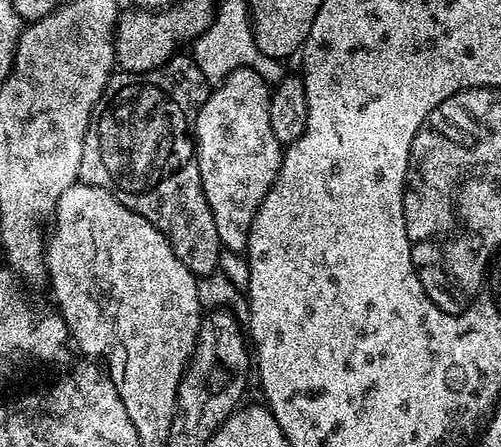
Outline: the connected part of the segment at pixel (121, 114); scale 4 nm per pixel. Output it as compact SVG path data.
M177 53L160 67L155 67L142 73L121 70L119 73L113 74L102 93L102 97L97 101L92 110L90 125L84 138L84 144L82 145L82 167L80 168L79 178L79 182L89 183L98 189L106 189L115 199L122 201L122 205L126 205L134 213L138 213L146 221L150 221L150 225L157 227L166 237L166 241L174 249L174 257L178 257L178 261L182 261L182 265L186 265L186 269L190 269L193 275L197 277L212 275L219 268L219 259L222 252L220 238L218 237L218 228L214 225L214 213L210 213L210 205L206 201L206 193L202 189L202 177L198 169L196 145L194 142L196 118L202 109L202 105L208 100L209 90L210 80L202 73L202 69L198 69L195 58L191 54L183 55L183 53Z

